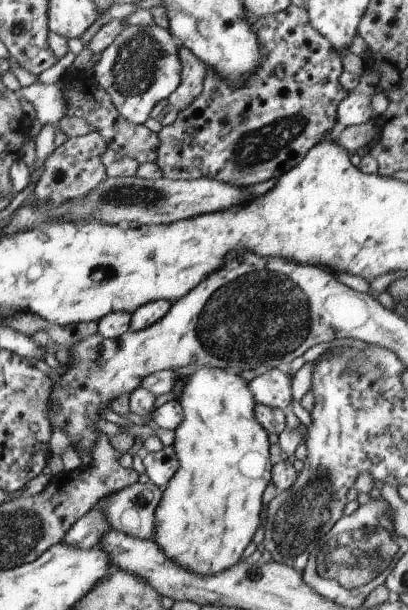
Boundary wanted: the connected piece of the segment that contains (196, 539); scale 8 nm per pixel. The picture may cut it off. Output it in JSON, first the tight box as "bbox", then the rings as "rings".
{"bbox":[153,367,272,575],"rings":[[[197,367],[191,376],[179,379],[177,397],[175,400],[179,402],[182,409],[182,420],[177,429],[173,432],[174,440],[172,448],[178,463],[177,471],[163,490],[154,511],[154,536],[153,541],[161,548],[162,554],[172,562],[175,562],[179,567],[185,568],[199,575],[211,575],[212,573],[219,573],[234,566],[241,558],[241,553],[245,547],[252,542],[251,538],[260,526],[259,515],[262,513],[261,497],[265,488],[270,483],[270,473],[272,470],[271,462],[269,460],[269,440],[267,432],[254,420],[254,402],[252,393],[247,387],[247,382],[238,376],[237,372],[230,370],[219,369],[218,367]]]}

